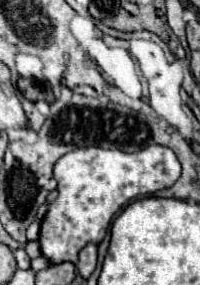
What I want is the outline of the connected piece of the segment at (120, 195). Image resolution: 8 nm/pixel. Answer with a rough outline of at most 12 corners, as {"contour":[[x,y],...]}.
{"contour":[[82,147],[54,165],[52,263],[104,237],[132,199],[172,187],[172,149]]}

